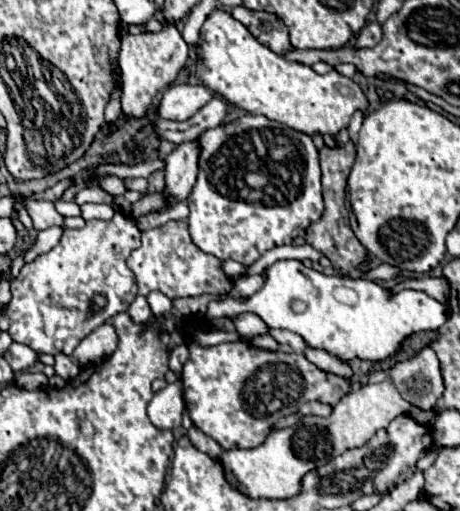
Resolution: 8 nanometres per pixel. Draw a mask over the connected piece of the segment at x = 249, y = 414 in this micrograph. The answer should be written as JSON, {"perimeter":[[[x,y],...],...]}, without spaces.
{"perimeter":[[[225,342],[215,348],[201,348],[189,346],[189,360],[181,372],[183,382],[183,400],[185,408],[195,424],[203,434],[213,438],[223,450],[231,448],[257,448],[265,442],[271,428],[277,420],[291,416],[299,410],[301,404],[309,400],[319,400],[325,404],[335,404],[349,392],[349,382],[319,370],[311,364],[303,354],[285,354],[285,352],[269,352],[255,348],[249,342]]]}

